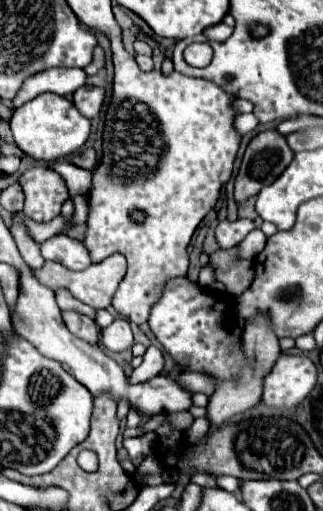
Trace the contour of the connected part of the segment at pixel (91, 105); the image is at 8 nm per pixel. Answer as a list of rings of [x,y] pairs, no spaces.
[[[81,87],[73,93],[73,103],[75,107],[79,109],[81,115],[85,115],[87,119],[95,117],[99,111],[101,111],[101,105],[103,105],[103,97],[105,97],[105,91],[101,87]]]

